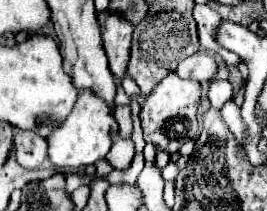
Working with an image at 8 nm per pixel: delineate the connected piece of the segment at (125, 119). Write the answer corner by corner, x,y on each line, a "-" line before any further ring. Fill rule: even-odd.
116,106
116,112
114,112
114,118
118,122
118,128
122,132
122,136
130,136
132,134
132,114
130,114
130,106

